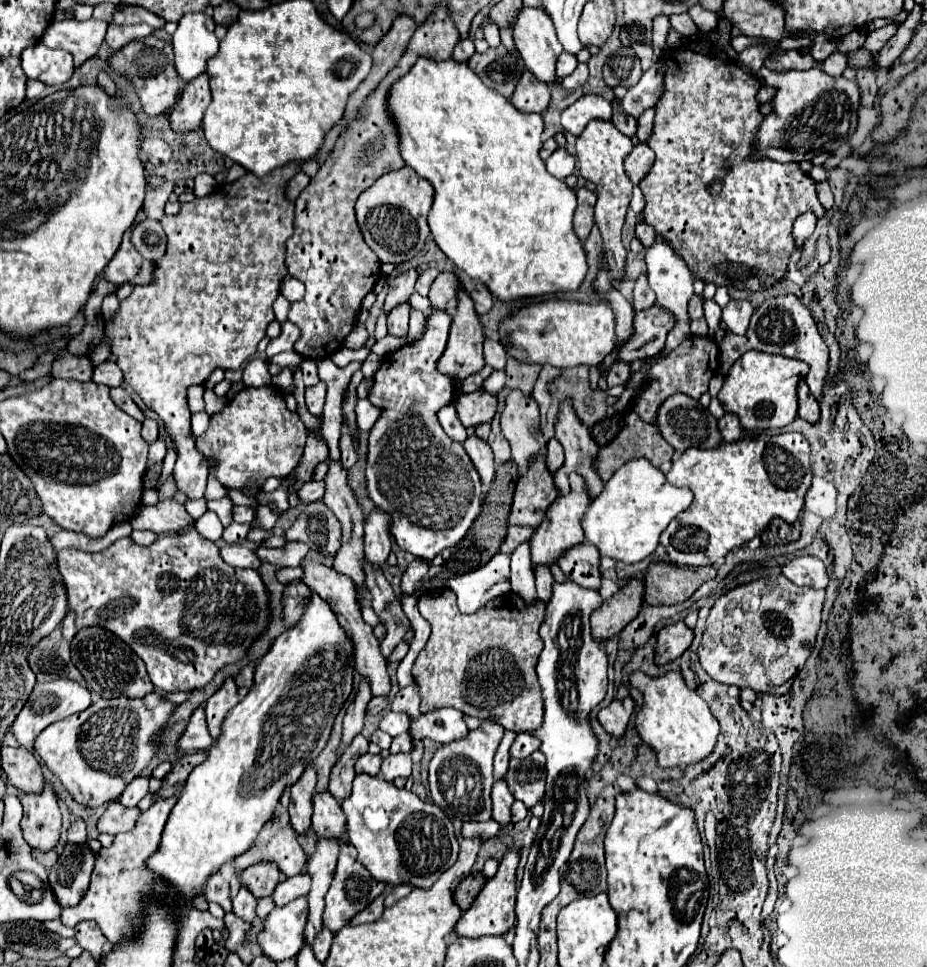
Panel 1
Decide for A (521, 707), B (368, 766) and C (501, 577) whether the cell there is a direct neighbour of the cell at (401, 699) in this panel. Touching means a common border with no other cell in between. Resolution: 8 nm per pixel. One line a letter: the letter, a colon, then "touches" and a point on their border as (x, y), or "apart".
A: touches (419, 696)
B: apart
C: apart

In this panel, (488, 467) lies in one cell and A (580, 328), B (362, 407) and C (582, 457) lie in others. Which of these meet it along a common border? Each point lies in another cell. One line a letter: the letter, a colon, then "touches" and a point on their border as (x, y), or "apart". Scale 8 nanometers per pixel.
A: apart
B: apart
C: apart

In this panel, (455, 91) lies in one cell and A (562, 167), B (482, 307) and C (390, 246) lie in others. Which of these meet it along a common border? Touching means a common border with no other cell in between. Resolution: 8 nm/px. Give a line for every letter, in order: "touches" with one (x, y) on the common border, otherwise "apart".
A: touches (552, 174)
B: touches (486, 287)
C: touches (433, 192)

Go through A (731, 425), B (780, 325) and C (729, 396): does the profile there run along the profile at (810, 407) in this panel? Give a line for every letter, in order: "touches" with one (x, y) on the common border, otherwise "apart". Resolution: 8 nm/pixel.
A: apart
B: touches (810, 389)
C: touches (797, 395)

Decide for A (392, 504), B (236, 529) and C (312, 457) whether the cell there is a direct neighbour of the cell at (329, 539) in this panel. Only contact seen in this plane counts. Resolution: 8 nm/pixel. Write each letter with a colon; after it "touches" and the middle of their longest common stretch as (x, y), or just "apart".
A: apart
B: apart
C: apart

